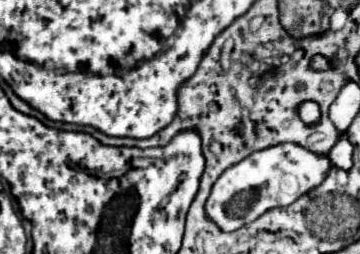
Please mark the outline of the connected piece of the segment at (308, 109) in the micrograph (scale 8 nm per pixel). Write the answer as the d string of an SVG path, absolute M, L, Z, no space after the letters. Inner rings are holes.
M307 101L307 103L301 107L301 117L303 117L303 121L307 121L307 123L319 121L319 107L317 107L313 101Z

